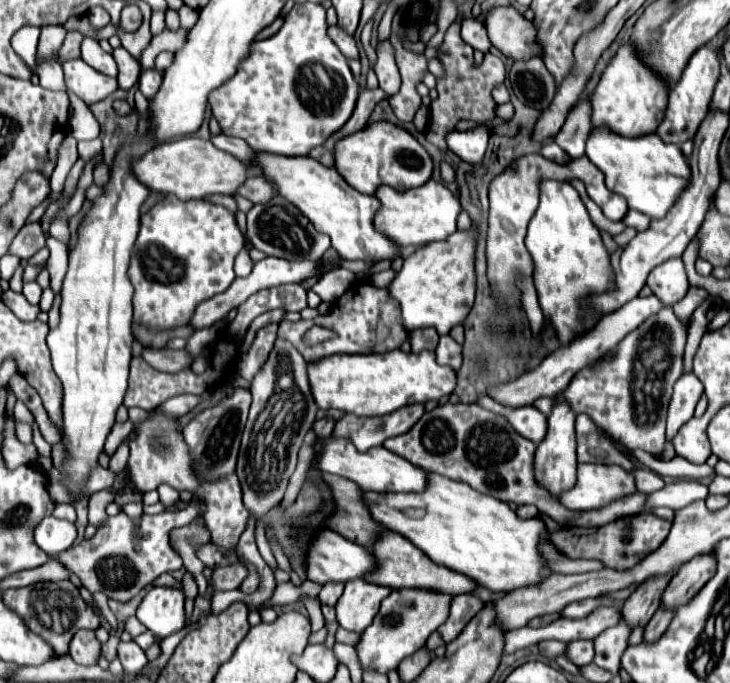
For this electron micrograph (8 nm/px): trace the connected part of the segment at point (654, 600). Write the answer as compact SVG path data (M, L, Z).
M657 576L657 580L645 580L641 588L635 588L635 592L625 600L623 604L623 620L635 628L637 624L647 624L651 616L661 606L661 592L667 588L669 580L673 576Z

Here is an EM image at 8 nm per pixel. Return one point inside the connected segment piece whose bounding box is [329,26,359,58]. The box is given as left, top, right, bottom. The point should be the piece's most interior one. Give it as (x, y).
(346, 42)

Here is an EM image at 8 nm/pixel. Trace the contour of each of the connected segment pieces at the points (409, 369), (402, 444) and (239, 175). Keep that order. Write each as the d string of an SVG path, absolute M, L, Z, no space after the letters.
M393 350L387 354L333 354L325 360L307 362L307 376L313 398L321 410L341 410L357 416L383 416L407 404L441 400L455 388L455 372L449 366L439 366L435 362L435 352L413 354Z
M447 402L443 406L437 406L435 410L425 412L423 418L409 432L385 440L383 446L427 472L435 472L453 480L463 480L481 494L489 494L503 502L515 502L517 506L533 504L539 508L541 514L551 516L559 524L573 524L585 528L603 526L621 516L641 512L647 498L645 494L637 492L633 496L627 496L625 500L617 500L615 504L609 504L599 510L567 510L563 504L555 502L553 496L543 490L533 478L535 444L519 436L513 426L505 422L503 416L497 416L495 412L489 412L477 404Z
M195 136L157 144L141 160L133 160L133 170L141 184L149 184L149 188L161 194L173 194L179 200L195 200L207 194L235 194L247 178L247 166L241 160L217 150L209 140Z

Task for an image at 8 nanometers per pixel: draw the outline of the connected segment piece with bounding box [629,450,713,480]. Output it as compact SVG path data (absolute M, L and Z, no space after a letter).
M629 450L631 456L635 456L643 466L651 468L653 472L657 472L659 476L671 476L671 478L707 478L713 474L713 468L709 464L693 464L685 458L679 458L675 456L673 460L669 462L663 462L663 460L657 460L653 458L651 454L647 452L641 452L641 450Z

